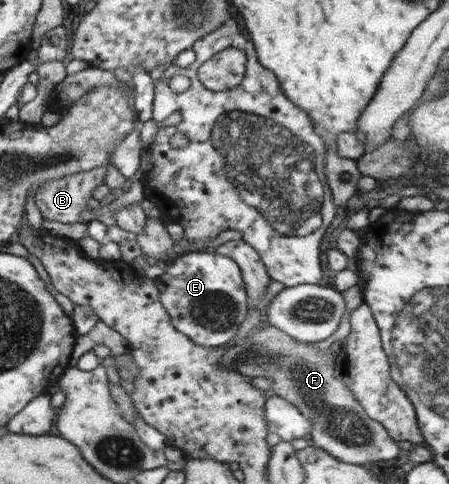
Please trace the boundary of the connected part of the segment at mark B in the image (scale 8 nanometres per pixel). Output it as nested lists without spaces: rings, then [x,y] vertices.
[[[108,157],[108,163],[91,169],[87,172],[79,172],[77,174],[70,174],[65,178],[59,178],[57,180],[51,180],[51,182],[38,189],[34,199],[37,207],[40,209],[44,219],[51,221],[60,221],[61,223],[88,223],[79,218],[79,214],[89,209],[87,207],[89,199],[92,197],[92,191],[101,183],[105,184],[106,175],[109,169],[109,165],[112,165],[110,157]]]

